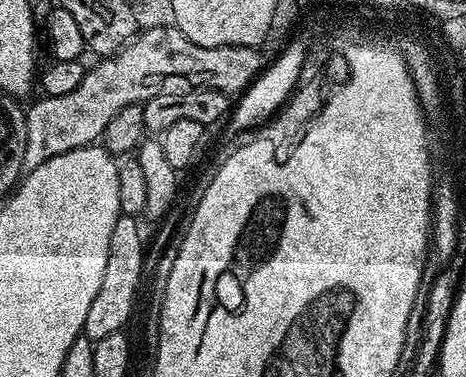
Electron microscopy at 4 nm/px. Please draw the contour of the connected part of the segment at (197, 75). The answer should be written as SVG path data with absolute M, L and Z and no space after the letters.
M147 27L115 54L103 57L95 68L84 70L81 85L73 93L43 95L26 108L24 172L73 149L90 147L102 136L109 121L131 103L144 104L168 90L167 79L184 79L188 88L208 87L228 97L251 86L265 66L259 47L206 47L185 37L178 27Z

